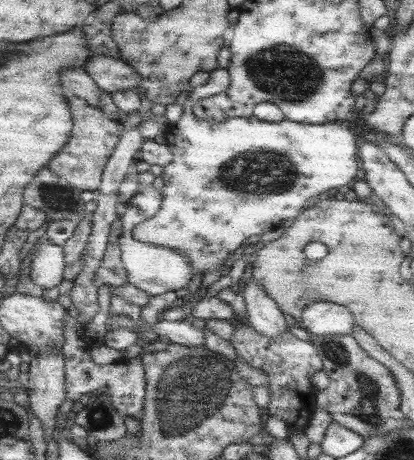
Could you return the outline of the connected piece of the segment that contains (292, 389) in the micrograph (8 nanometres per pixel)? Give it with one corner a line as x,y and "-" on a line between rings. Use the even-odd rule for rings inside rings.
241,326
237,328
235,338
231,340
233,346
237,348
239,356
243,360
247,360
247,364
251,368
265,368
267,376
269,376
269,390
273,394
271,406
267,408
267,416
277,416
283,418
289,426
289,434
299,434
305,430
311,414
313,414
313,390
311,390
311,382
309,376
321,368
321,358
317,354
317,348
311,342
301,342
297,338
293,338
289,332
271,340
267,336
257,334
253,328
249,326

